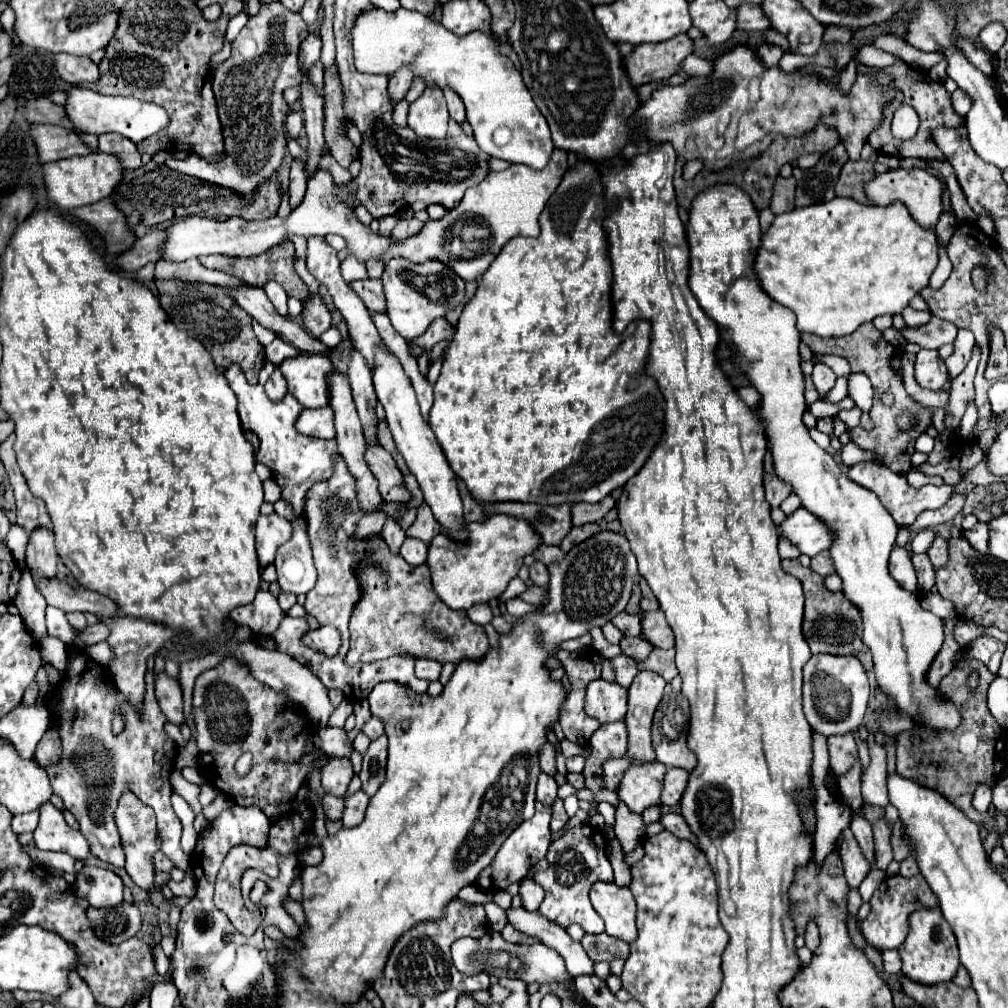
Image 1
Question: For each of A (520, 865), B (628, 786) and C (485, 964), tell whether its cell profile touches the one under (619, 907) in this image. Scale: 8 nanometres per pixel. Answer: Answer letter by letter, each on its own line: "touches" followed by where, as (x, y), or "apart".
A: apart
B: apart
C: apart

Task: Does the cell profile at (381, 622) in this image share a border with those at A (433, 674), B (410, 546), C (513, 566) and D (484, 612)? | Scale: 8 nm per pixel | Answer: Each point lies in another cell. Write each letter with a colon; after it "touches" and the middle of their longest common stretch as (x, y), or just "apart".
A: touches (428, 659)
B: touches (408, 563)
C: touches (437, 594)
D: touches (472, 620)

